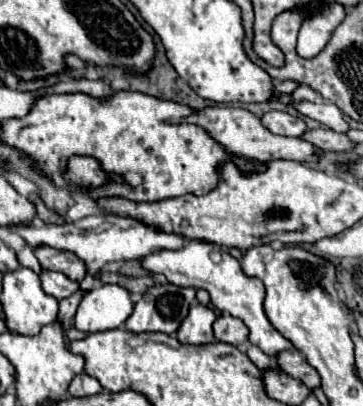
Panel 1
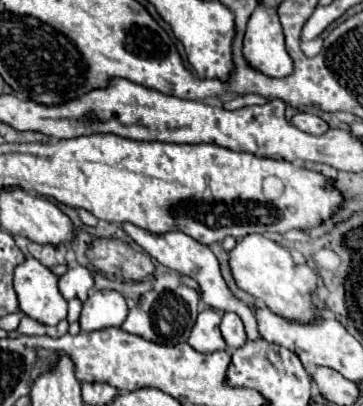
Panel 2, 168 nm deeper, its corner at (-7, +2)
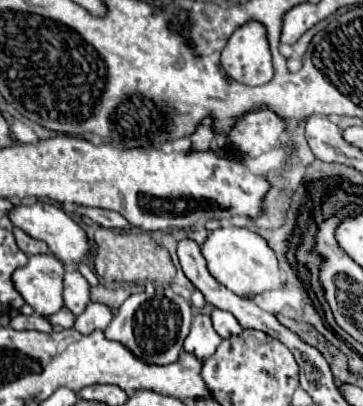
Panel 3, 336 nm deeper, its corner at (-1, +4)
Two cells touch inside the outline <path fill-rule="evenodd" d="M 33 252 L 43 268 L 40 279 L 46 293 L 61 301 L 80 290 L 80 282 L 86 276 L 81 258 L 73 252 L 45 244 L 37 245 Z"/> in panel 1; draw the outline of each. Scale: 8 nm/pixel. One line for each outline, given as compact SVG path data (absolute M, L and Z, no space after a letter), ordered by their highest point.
M45 244L33 249L35 257L45 270L61 272L71 280L80 283L86 276L86 266L73 252L52 248Z
M43 269L40 273L42 288L58 301L69 298L69 296L80 290L80 283L71 280L61 272Z

